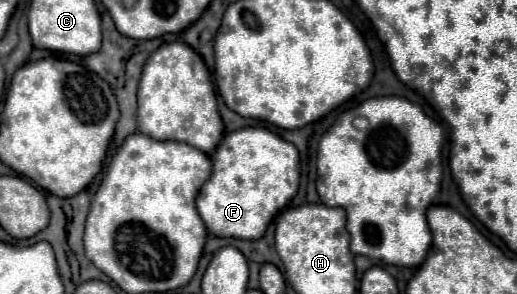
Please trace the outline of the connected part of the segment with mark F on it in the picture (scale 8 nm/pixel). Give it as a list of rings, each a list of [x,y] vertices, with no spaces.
[[[242,128],[227,132],[212,158],[210,180],[196,198],[198,214],[214,236],[258,240],[272,218],[286,208],[300,184],[298,150],[268,128]]]

